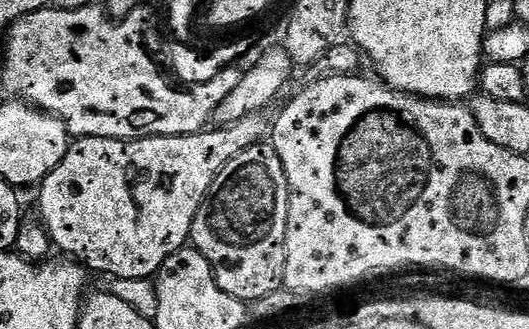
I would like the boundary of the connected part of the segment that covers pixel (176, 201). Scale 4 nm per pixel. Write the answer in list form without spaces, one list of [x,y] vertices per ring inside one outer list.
[[[252,112],[247,118],[243,118],[234,124],[213,126],[208,130],[202,130],[190,136],[148,136],[142,140],[126,141],[99,138],[98,136],[83,136],[74,139],[69,145],[63,162],[59,162],[59,166],[55,166],[55,170],[51,170],[51,174],[47,174],[47,178],[41,181],[39,185],[41,193],[37,196],[38,213],[36,212],[36,215],[39,217],[42,226],[47,230],[49,237],[52,238],[54,249],[58,253],[72,258],[76,263],[88,269],[90,273],[102,272],[105,276],[114,276],[112,279],[117,282],[122,280],[147,280],[156,277],[157,271],[163,266],[163,262],[167,262],[167,258],[171,258],[171,254],[175,254],[190,243],[195,214],[199,214],[199,206],[203,206],[205,196],[211,190],[211,182],[215,182],[219,170],[223,170],[223,166],[227,166],[227,162],[231,162],[231,158],[235,158],[235,154],[243,154],[243,150],[262,143],[270,135],[271,120],[270,117],[267,117],[268,115],[265,112]]]

